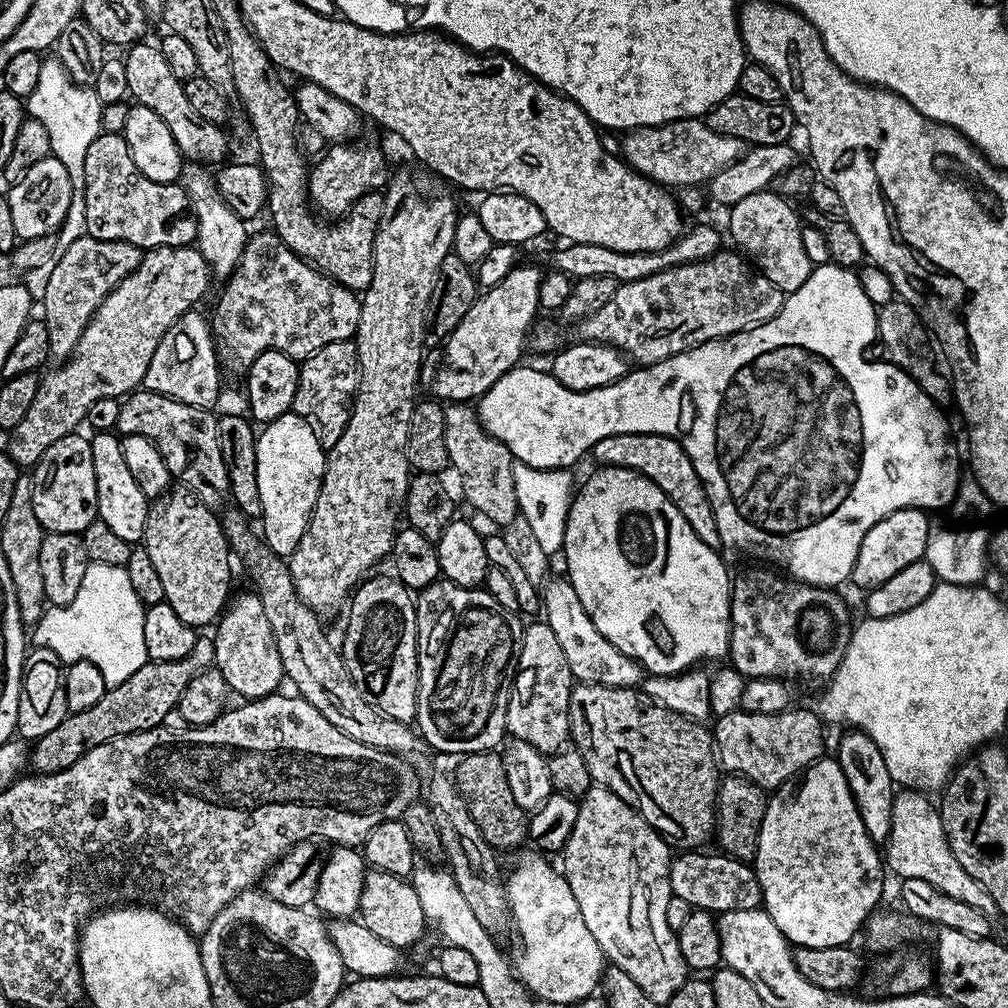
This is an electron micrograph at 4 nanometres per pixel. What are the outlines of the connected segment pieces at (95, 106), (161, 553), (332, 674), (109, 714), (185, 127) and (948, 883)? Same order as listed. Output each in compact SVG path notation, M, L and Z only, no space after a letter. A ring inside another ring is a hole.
M56 56L45 57L41 73L38 74L38 84L25 99L25 111L31 119L40 121L45 126L52 155L66 166L66 172L70 176L71 202L74 204L85 204L86 150L101 133L102 108L103 102L93 87L73 83Z
M176 486L151 501L142 546L150 554L158 570L158 578L162 578L166 603L178 618L182 618L182 622L200 630L203 624L211 625L223 613L230 600L230 545L217 513L206 507L193 492Z
M266 554L264 558L246 561L244 566L256 584L254 586L262 602L262 610L265 611L279 657L282 658L285 677L290 684L294 684L297 695L309 701L331 725L338 727L348 737L363 745L394 753L412 765L413 769L422 772L428 764L429 755L423 737L411 725L382 714L362 698L345 666L343 655L337 647L335 650L322 630L319 615L306 606L298 595L287 561Z
M197 638L194 650L190 650L186 658L174 662L149 660L138 670L134 670L134 674L130 674L126 682L104 692L102 698L94 702L94 706L89 706L81 712L69 712L65 720L58 722L58 726L50 730L50 734L42 734L42 738L34 741L30 748L31 771L36 774L61 772L74 766L74 762L94 750L94 746L102 746L102 742L161 727L165 723L164 719L176 712L176 704L182 698L182 690L186 690L186 686L190 686L190 682L198 674L213 667L215 659L215 643L211 639Z
M134 43L124 52L126 54L123 53L127 95L135 103L154 110L154 114L158 114L158 118L162 118L162 122L170 126L170 134L174 134L174 142L178 142L181 156L189 161L205 160L208 164L219 165L228 152L228 136L224 133L225 129L214 122L206 122L206 118L199 116L198 110L190 106L190 98L186 98L184 81L174 78L166 58L162 58L160 47L155 43L146 43Z
M900 790L893 795L890 834L882 852L887 871L891 875L893 872L900 880L919 878L921 882L930 882L930 886L942 890L942 894L950 894L950 898L958 898L958 902L974 906L974 910L980 910L984 916L995 917L997 910L994 898L990 898L984 887L974 882L966 870L962 870L958 858L954 858L950 850L939 807L927 799L931 800L916 790Z

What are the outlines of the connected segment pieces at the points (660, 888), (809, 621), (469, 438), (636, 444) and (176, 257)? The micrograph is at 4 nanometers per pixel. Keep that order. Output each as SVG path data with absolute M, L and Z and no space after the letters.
M597 786L589 788L588 793L579 801L579 805L578 818L574 822L572 833L562 853L562 859L564 859L562 871L568 880L570 890L574 890L574 898L578 898L578 910L582 910L582 919L586 921L586 927L590 929L590 934L594 934L594 942L598 942L598 946L604 951L605 957L607 957L615 967L626 970L626 974L630 974L630 978L634 978L634 982L638 982L640 989L642 989L657 1006L667 1005L668 1000L674 998L674 994L690 976L690 970L686 967L684 959L682 958L682 950L678 946L678 938L676 937L677 929L672 928L670 922L666 922L666 906L673 896L672 887L668 881L668 875L672 869L674 859L673 853L668 853L670 844L665 837L661 836L655 829L647 824L639 812L637 812L636 808L628 805L622 798L618 797L617 794L612 793L606 788Z
M752 568L749 572L738 575L732 581L732 633L728 635L728 656L730 657L731 667L735 668L741 676L760 680L764 677L783 678L785 681L792 682L797 676L800 680L820 680L831 678L838 670L839 664L846 654L848 643L851 640L851 634L854 627L854 619L848 613L848 608L844 605L844 600L839 596L839 591L831 588L819 588L816 584L802 584L795 578L789 578L787 575L779 576L776 572L767 572L764 568Z
M452 402L444 409L446 418L446 450L448 451L448 463L460 475L460 488L468 499L468 504L476 512L481 512L492 524L507 526L514 522L514 518L520 515L518 506L518 494L514 490L514 470L512 469L514 457L512 452L503 442L492 436L480 423L477 409L468 402Z
M645 432L614 434L597 442L590 456L591 459L597 460L595 462L597 465L605 468L629 468L642 474L650 482L654 482L654 486L658 486L658 490L662 490L662 494L666 494L666 498L670 498L674 506L678 506L682 518L690 522L690 530L694 530L694 534L698 534L698 538L702 538L706 546L715 549L721 547L718 522L714 518L708 492L698 478L698 470L694 470L686 450L678 441L670 436L655 436Z
M162 246L161 248L149 248L141 255L139 266L134 269L130 275L118 282L118 286L114 290L110 290L110 294L98 306L98 310L90 318L90 322L86 326L86 330L82 330L82 338L78 338L76 349L67 360L63 361L53 372L45 371L40 376L40 385L38 386L38 394L34 394L34 403L31 404L30 410L26 410L26 418L22 418L22 422L18 422L18 426L14 426L8 433L8 445L6 451L11 456L13 462L21 466L35 466L42 458L42 454L46 454L46 450L50 446L54 446L54 442L58 442L58 438L66 438L73 435L77 431L79 424L85 423L90 406L94 406L94 402L98 402L98 398L117 398L127 397L129 394L137 391L143 385L144 375L150 366L150 358L154 358L154 350L158 350L158 342L162 342L162 338L166 334L166 330L170 330L170 326L174 326L174 322L178 322L178 318L182 318L182 314L193 311L197 307L196 304L208 292L208 283L213 283L214 277L211 270L208 269L206 258L195 246Z

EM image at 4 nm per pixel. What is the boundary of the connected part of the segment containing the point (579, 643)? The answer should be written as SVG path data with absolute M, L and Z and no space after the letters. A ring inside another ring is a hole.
M551 577L542 588L542 616L554 630L562 651L566 654L566 662L570 662L573 677L581 684L601 684L606 687L633 688L640 679L646 676L644 667L634 658L622 654L609 640L602 638L598 626L586 614L580 604L577 591L565 577Z

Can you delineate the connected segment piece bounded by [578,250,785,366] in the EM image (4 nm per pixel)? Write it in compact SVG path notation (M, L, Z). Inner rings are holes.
M721 250L712 255L711 260L679 264L658 274L650 274L648 278L617 284L614 298L610 298L598 314L579 321L579 339L593 344L610 344L619 348L625 357L633 361L636 359L637 365L647 366L674 354L682 354L699 344L718 340L722 336L733 336L735 332L747 332L757 324L764 324L780 313L785 295L739 251L731 251Z

